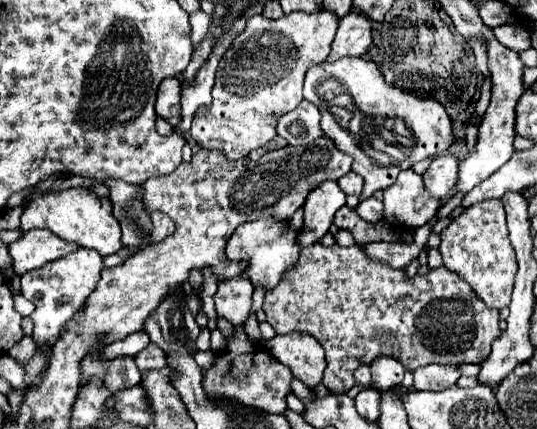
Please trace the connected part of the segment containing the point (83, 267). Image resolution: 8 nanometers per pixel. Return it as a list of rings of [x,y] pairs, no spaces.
[[[81,247],[73,253],[69,253],[67,257],[55,259],[39,269],[33,269],[33,271],[27,271],[25,275],[21,275],[21,295],[35,305],[35,311],[31,313],[31,319],[35,323],[35,329],[31,335],[35,341],[35,353],[33,353],[31,361],[25,365],[25,383],[27,385],[31,385],[33,379],[45,371],[45,367],[49,363],[47,349],[55,347],[67,321],[81,309],[81,305],[89,297],[91,289],[95,289],[101,269],[103,269],[103,257],[95,249]]]

